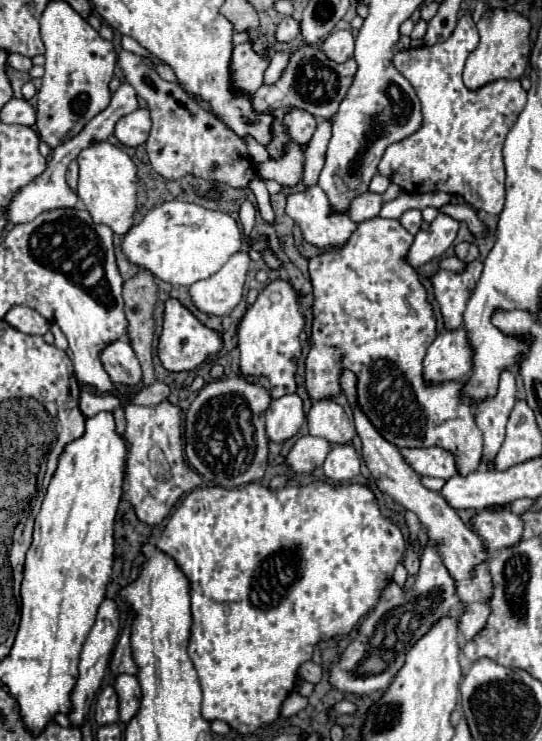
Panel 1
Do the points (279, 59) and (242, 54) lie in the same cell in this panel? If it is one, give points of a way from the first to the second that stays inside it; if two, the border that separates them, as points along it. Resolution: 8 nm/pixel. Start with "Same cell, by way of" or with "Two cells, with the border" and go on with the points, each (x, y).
Two cells, with the border (264, 84), (263, 77), (264, 72), (267, 70), (270, 61), (269, 57)

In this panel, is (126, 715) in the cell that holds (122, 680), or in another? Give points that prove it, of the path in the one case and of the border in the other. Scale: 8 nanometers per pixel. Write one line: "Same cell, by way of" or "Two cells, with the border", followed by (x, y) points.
Same cell, by way of (123, 698)

